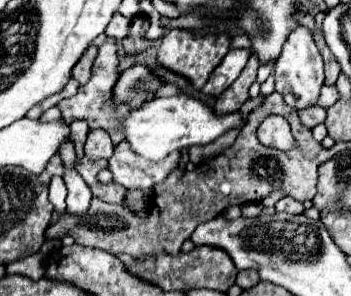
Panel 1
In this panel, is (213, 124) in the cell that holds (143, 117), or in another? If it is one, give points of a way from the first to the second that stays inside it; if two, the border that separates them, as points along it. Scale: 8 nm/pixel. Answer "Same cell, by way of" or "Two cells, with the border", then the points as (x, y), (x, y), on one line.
Same cell, by way of (180, 115)

